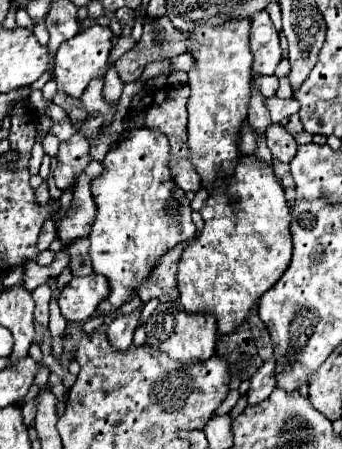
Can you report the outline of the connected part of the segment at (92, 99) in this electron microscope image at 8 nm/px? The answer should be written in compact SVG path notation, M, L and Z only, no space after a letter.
M94 79L94 81L88 85L88 89L84 91L84 95L80 97L80 101L82 101L82 105L86 107L88 115L92 115L92 113L102 113L104 119L106 119L106 125L108 125L108 123L112 121L114 113L116 113L116 105L110 105L110 103L104 101L104 97L102 97L102 85L104 85L102 79Z

